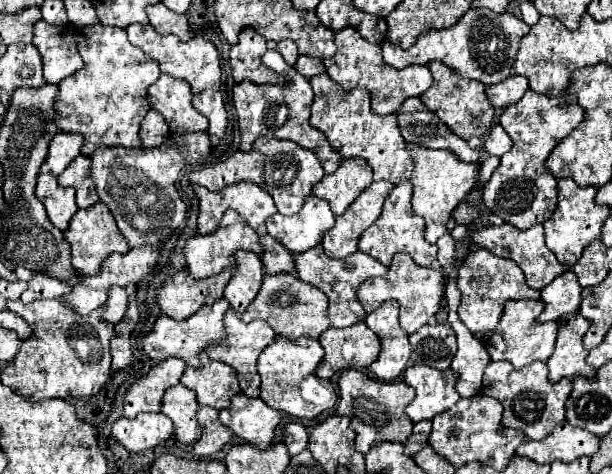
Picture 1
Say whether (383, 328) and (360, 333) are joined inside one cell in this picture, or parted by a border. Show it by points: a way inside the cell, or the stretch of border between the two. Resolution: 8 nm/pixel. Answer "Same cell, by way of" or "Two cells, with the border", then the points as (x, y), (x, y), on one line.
Two cells, with the border (364, 321), (364, 324), (380, 338), (381, 342), (381, 352), (378, 356), (378, 361), (374, 362), (368, 370)

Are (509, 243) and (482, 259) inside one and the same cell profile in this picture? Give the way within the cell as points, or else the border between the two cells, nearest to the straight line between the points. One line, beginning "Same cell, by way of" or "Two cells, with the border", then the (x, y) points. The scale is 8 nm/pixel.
Two cells, with the border (472, 245), (487, 248), (496, 256), (509, 258), (516, 262), (522, 269), (522, 272), (524, 272), (528, 286), (540, 291)

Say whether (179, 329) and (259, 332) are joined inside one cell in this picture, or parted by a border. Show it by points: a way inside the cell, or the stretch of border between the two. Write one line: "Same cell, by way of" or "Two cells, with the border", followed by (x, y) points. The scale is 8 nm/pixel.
Two cells, with the border (204, 355), (205, 349), (223, 344), (227, 340), (224, 318), (228, 310), (231, 309)

